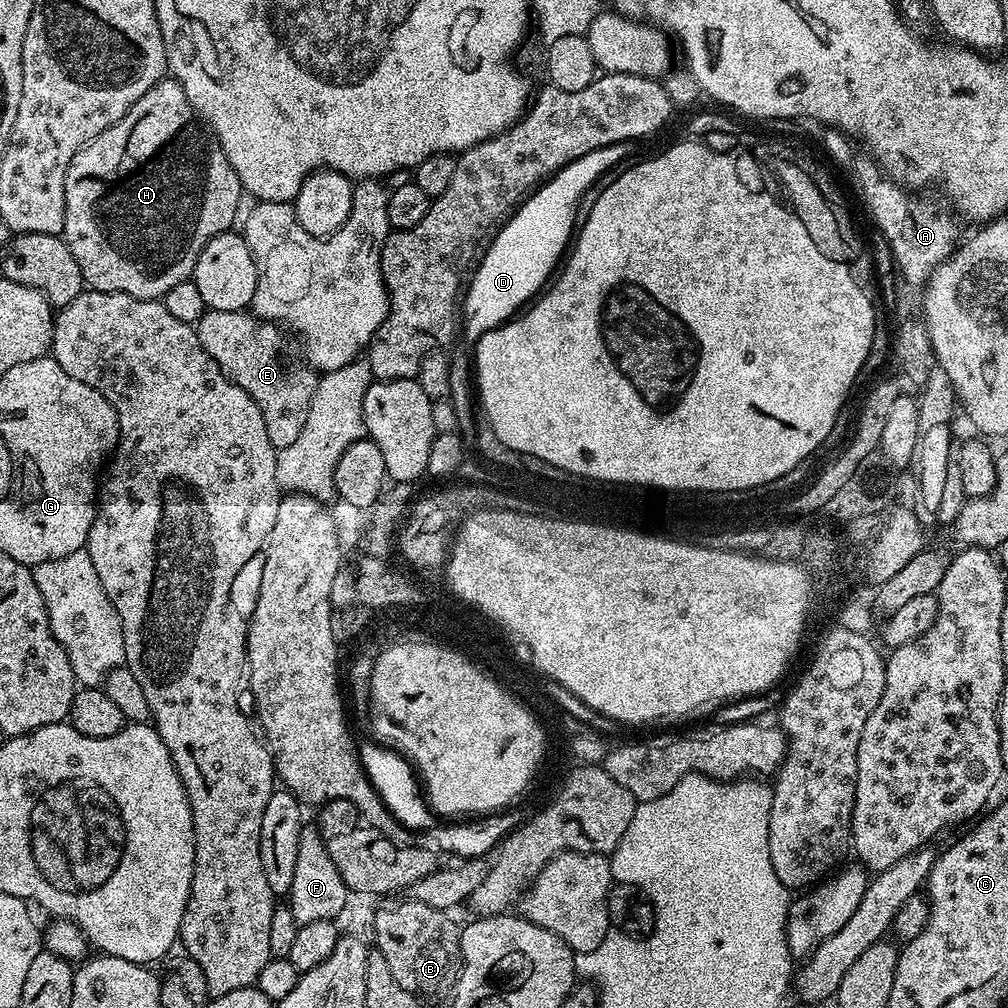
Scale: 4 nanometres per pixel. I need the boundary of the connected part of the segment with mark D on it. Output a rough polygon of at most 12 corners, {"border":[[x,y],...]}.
{"border":[[570,162],[496,235],[462,300],[469,341],[549,283],[576,207],[616,164]]}

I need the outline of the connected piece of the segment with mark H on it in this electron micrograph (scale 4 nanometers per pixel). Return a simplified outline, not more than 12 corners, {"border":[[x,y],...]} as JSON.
{"border":[[160,80],[66,170],[98,292],[160,300],[242,191]]}

